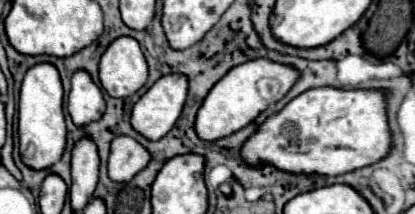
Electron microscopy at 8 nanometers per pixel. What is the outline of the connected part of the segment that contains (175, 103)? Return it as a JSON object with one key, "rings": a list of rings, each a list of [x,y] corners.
{"rings":[[[167,74],[159,78],[133,106],[131,124],[149,140],[163,138],[181,116],[187,100],[187,78]]]}

